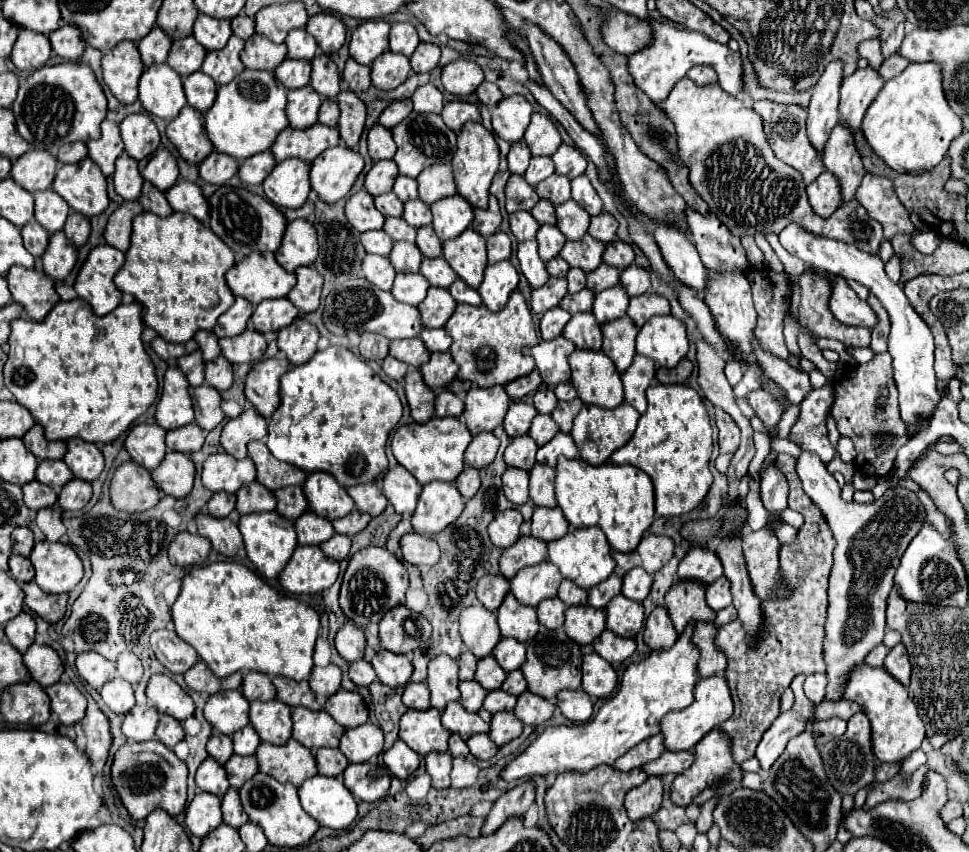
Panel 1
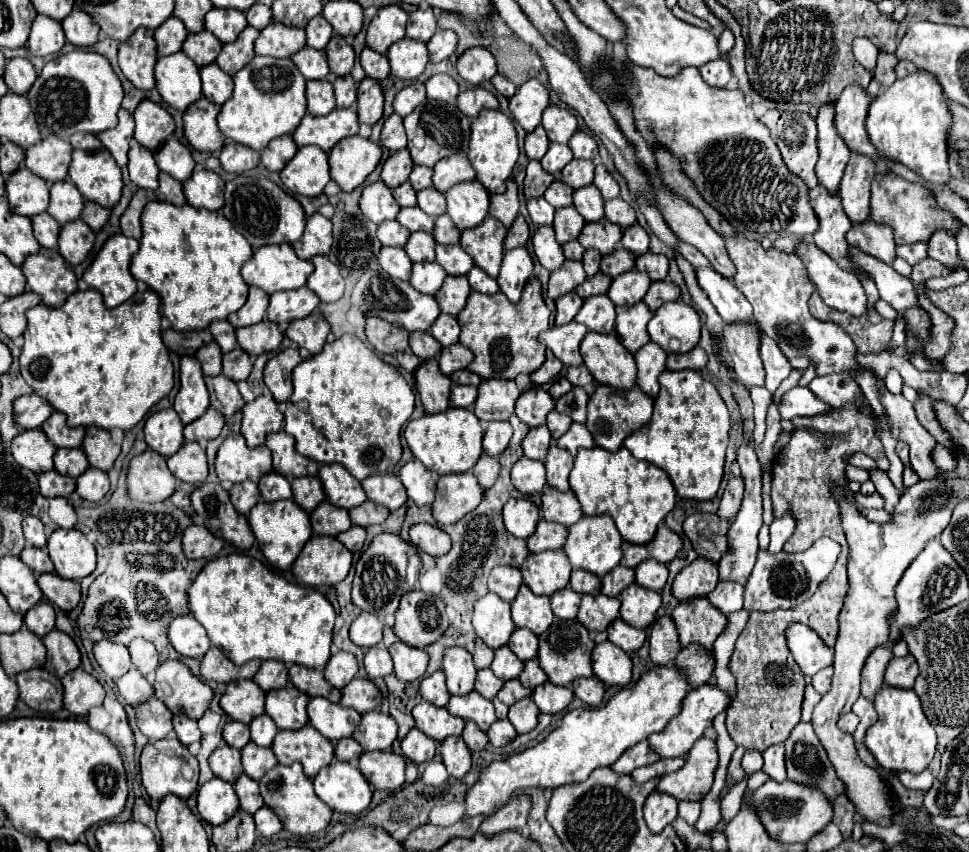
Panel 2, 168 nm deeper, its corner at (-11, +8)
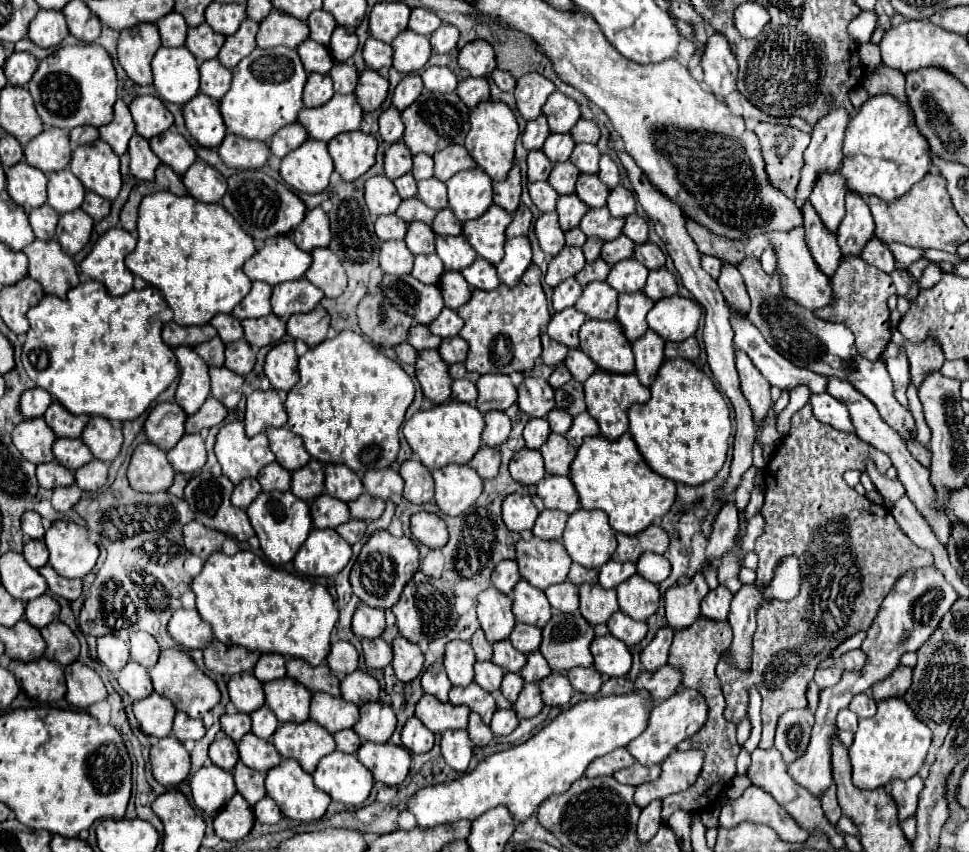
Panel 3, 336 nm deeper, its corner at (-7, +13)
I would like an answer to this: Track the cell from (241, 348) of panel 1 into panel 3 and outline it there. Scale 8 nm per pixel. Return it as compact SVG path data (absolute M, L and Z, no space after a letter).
M274 313L258 319L244 319L242 327L244 327L244 339L250 343L254 351L264 345L278 343L286 333L286 323Z

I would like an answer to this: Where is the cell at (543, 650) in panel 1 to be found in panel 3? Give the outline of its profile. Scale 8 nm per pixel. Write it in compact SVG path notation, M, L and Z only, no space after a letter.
M554 611L548 625L542 629L540 653L546 657L552 671L570 671L574 667L590 667L590 643L594 629L580 613Z

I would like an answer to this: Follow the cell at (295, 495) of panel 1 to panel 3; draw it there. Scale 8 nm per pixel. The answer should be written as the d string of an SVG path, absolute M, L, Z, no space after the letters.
M312 459L308 465L292 473L292 489L298 499L312 501L324 491L324 467L320 461Z

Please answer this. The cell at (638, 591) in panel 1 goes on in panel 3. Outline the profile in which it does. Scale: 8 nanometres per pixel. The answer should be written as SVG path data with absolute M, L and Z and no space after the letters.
M644 553L638 563L638 575L642 575L644 579L648 579L650 583L660 583L670 575L670 563L664 555L656 555L656 553Z

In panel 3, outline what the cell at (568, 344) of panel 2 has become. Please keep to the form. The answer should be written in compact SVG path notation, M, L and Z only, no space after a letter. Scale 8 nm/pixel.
M572 307L572 309L564 309L560 313L554 313L548 327L546 327L546 333L566 345L568 349L578 349L578 329L580 325L584 323L586 319Z

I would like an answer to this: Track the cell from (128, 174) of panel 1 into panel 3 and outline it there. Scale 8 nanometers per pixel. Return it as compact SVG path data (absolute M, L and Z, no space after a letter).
M132 135L128 153L130 153L130 173L140 181L152 181L154 171L160 165L160 159L152 153L148 141L140 135Z

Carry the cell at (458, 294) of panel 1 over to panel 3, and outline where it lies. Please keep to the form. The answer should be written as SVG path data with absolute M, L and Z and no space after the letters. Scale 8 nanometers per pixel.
M478 257L468 269L464 269L462 275L470 283L470 287L476 287L476 289L490 291L500 285L500 281L496 277L496 267L482 257Z

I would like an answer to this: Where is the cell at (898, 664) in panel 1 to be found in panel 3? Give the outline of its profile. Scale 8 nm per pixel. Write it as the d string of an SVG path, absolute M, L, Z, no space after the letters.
M898 665L896 671L890 673L890 677L878 681L872 687L872 695L874 695L876 701L880 701L884 697L900 697L908 691L910 683L912 683L912 667Z

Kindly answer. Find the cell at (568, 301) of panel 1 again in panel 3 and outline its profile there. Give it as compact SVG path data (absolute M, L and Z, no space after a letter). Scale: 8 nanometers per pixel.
M598 257L594 263L588 263L588 265L576 275L576 281L578 281L580 285L588 285L588 283L592 283L592 281L606 281L608 273L610 273L610 265L604 263L604 261Z

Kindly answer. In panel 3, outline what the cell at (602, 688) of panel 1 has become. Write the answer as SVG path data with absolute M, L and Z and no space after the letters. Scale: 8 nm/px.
M612 635L596 637L590 645L590 651L594 655L594 667L604 677L622 677L632 667L632 655L628 647Z

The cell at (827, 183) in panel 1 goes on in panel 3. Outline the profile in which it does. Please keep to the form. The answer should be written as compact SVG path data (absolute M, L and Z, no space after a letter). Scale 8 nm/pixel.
M810 201L804 203L802 207L804 213L804 229L806 229L806 243L812 251L812 257L816 261L816 265L826 273L826 275L834 275L838 261L842 257L838 241L836 241L836 231L824 229L824 223L820 221L820 215L816 213L816 209L812 207Z

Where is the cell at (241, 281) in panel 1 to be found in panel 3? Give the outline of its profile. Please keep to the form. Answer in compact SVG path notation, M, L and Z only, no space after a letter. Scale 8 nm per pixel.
M286 235L272 237L244 263L244 273L250 281L264 281L268 285L280 285L284 281L302 279L312 257L300 251L294 241Z

